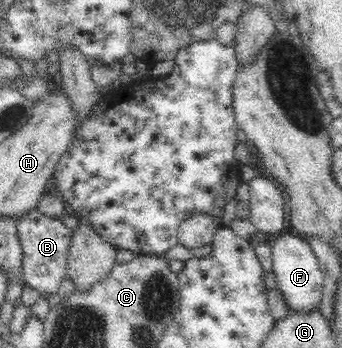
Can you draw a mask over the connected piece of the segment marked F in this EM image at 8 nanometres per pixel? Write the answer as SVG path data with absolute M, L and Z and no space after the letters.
M297 233L280 234L271 241L272 271L276 277L276 287L283 294L289 312L318 309L323 297L324 275L310 243Z

